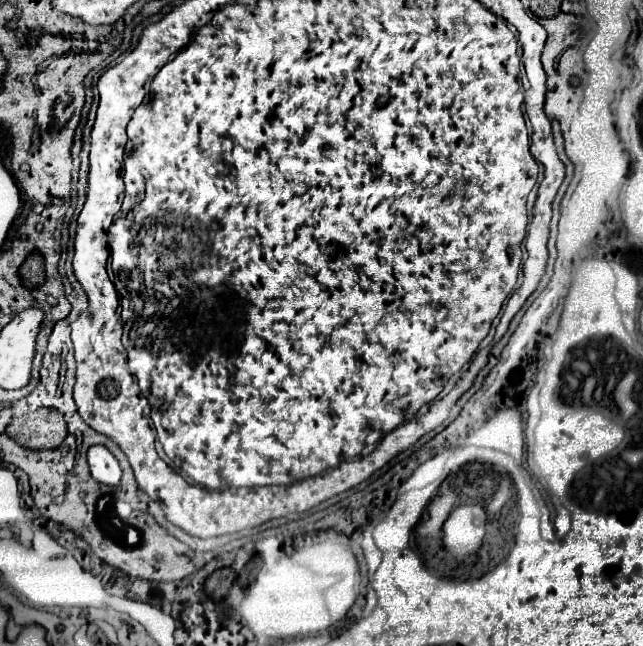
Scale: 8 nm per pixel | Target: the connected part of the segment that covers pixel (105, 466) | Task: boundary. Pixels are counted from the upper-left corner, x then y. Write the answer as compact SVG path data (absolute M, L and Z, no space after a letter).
M95 444L87 452L87 462L91 468L91 474L95 480L103 484L119 484L121 480L121 468L117 458L101 444Z

